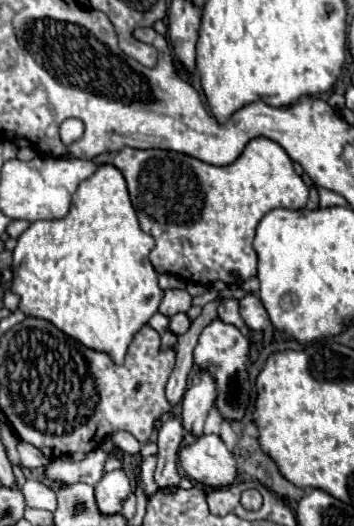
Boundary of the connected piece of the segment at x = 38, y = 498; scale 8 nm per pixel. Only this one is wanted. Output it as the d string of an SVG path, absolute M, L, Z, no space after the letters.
M27 478L25 486L21 490L25 494L27 506L31 506L31 508L57 508L55 492L49 486L45 486L43 482Z

